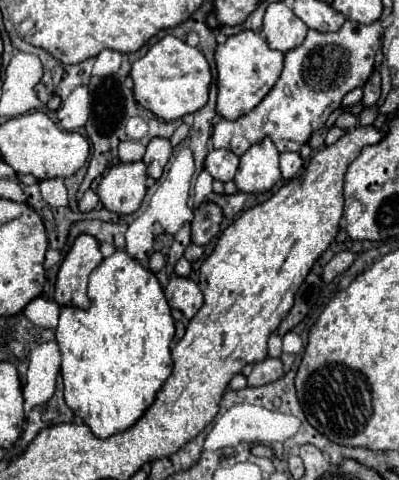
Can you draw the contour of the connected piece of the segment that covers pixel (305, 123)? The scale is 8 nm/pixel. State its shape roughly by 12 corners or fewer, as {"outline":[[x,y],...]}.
{"outline":[[379,22],[309,30],[271,92],[213,126],[241,156],[271,136],[297,152],[363,86]]}

